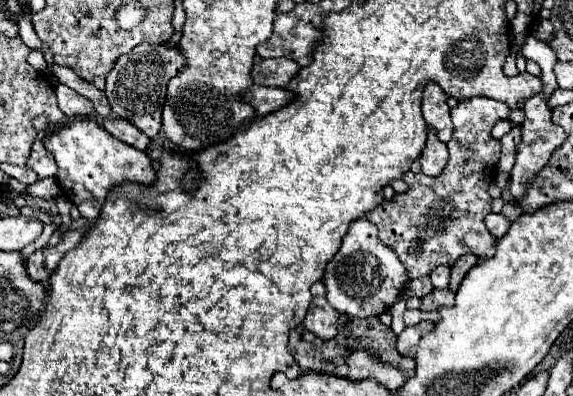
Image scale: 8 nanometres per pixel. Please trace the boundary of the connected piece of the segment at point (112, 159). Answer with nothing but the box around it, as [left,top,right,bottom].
[44,119,156,223]

